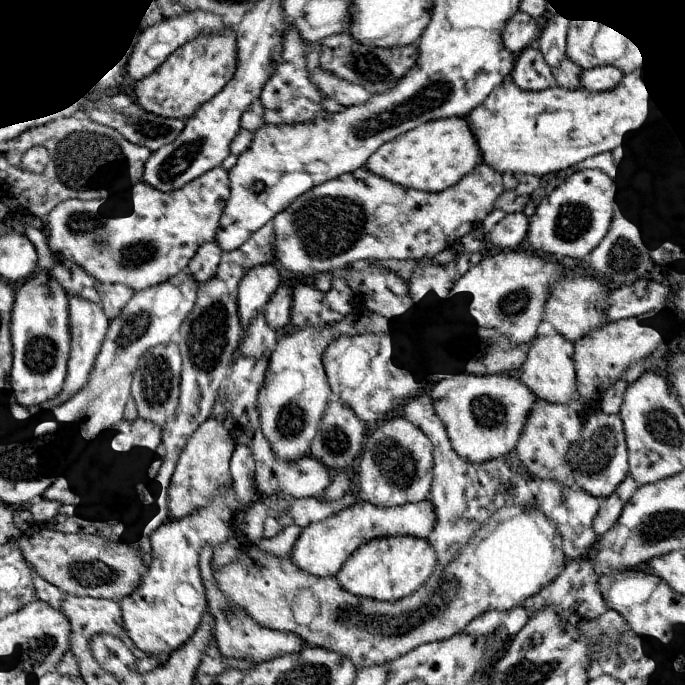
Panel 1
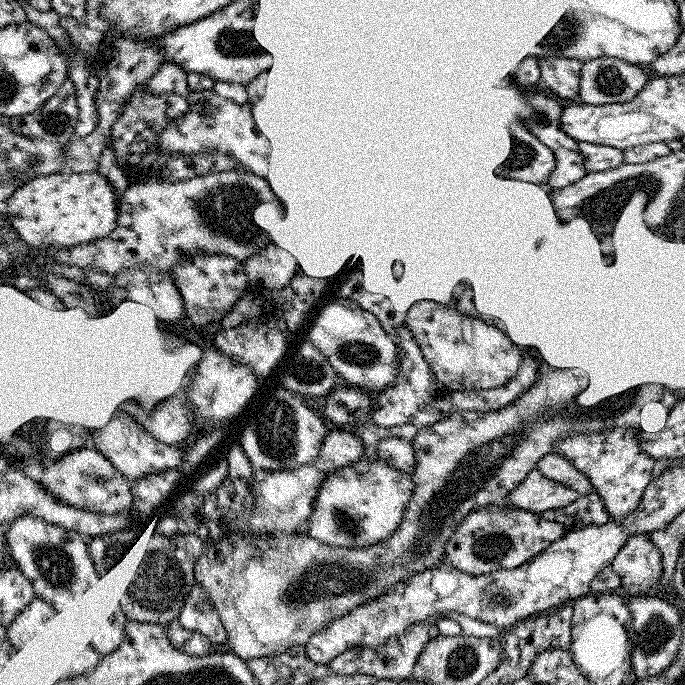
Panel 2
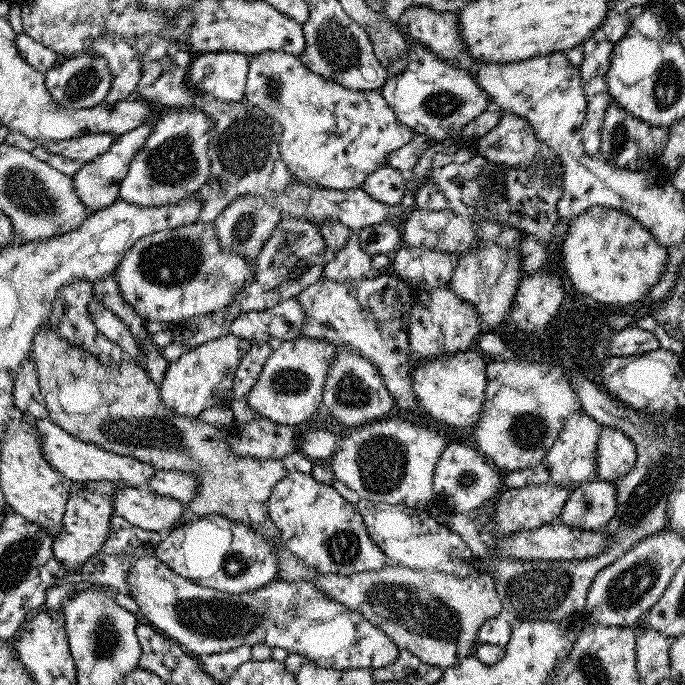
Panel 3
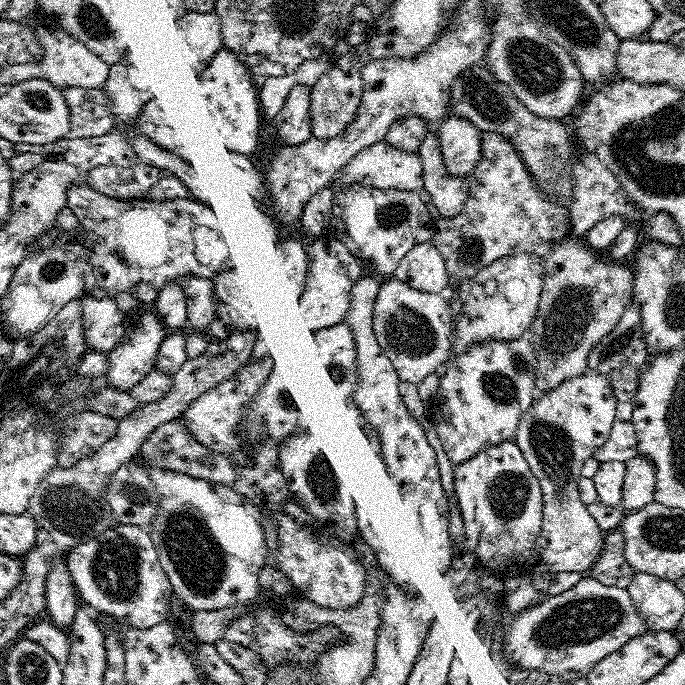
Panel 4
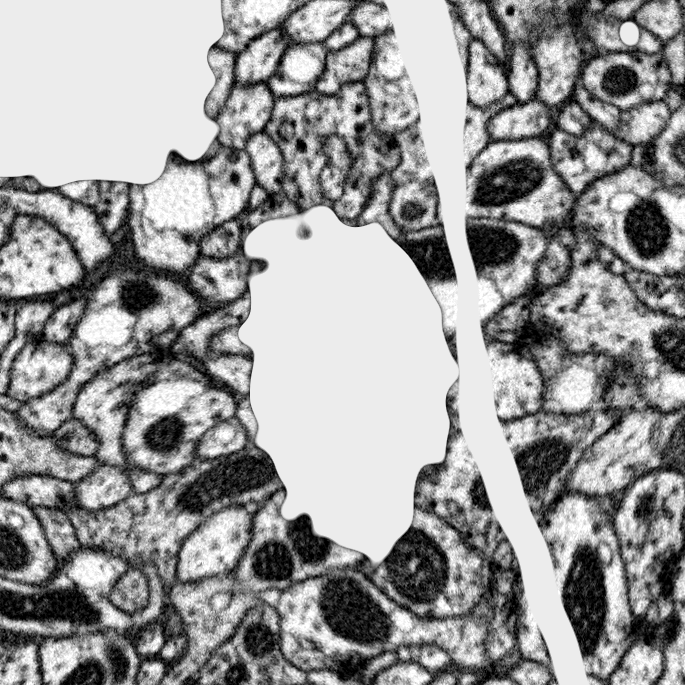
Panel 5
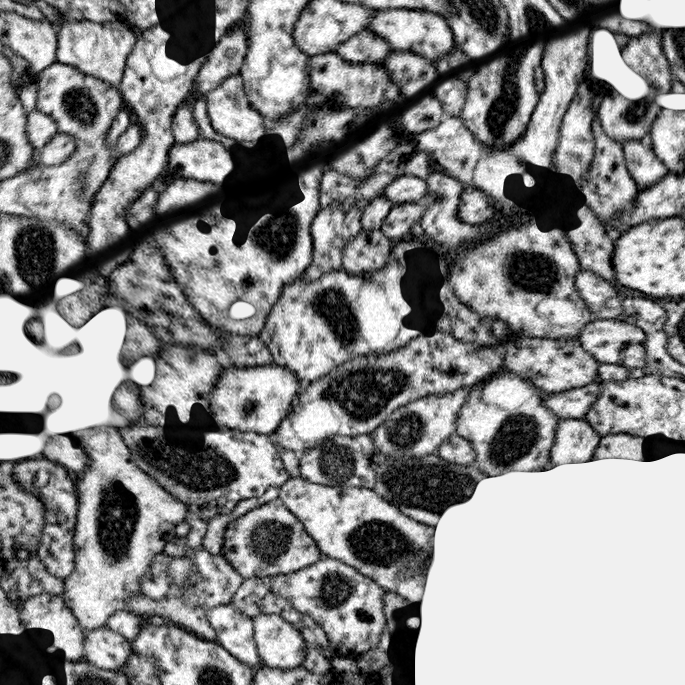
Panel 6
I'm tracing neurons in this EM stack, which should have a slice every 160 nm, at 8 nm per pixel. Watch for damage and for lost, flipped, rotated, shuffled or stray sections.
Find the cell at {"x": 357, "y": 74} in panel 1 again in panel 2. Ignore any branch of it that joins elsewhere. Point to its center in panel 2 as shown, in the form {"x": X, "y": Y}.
{"x": 54, "y": 122}

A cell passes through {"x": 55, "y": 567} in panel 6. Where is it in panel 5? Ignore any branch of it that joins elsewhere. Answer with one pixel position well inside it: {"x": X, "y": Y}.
{"x": 650, "y": 517}

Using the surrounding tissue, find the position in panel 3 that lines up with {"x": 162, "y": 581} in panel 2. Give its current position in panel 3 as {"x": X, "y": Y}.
{"x": 523, "y": 592}

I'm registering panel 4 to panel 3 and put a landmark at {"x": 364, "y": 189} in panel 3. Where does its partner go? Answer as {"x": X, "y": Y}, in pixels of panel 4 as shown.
{"x": 108, "y": 373}

